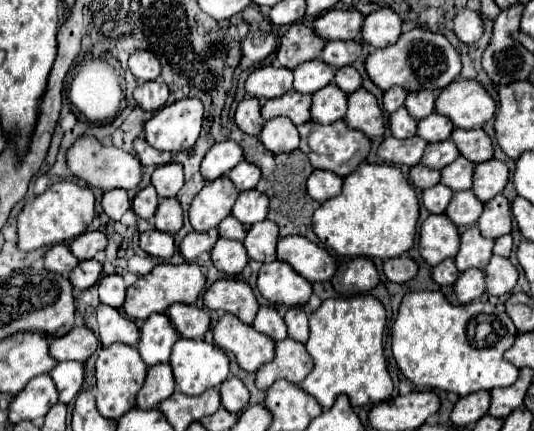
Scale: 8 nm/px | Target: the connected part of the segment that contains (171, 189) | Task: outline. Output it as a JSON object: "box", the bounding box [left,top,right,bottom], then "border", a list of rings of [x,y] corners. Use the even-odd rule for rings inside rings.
{"box":[151,162,183,198],"border":[[[175,162],[157,166],[151,176],[151,184],[155,186],[155,190],[161,198],[177,196],[177,192],[183,186],[183,166],[175,164]]]}

